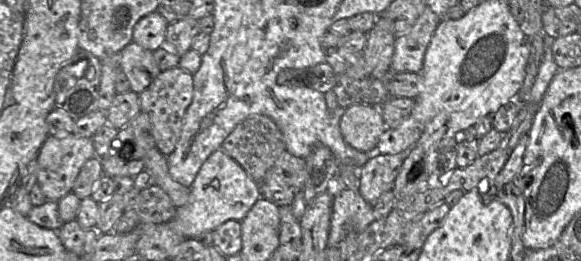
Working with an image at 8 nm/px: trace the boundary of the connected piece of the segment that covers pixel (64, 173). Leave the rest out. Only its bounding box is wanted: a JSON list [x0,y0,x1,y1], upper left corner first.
[37,134,95,202]

